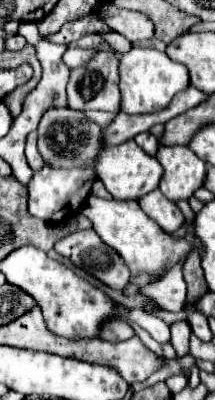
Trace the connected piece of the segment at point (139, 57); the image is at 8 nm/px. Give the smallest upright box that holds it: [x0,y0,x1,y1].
[120,47,190,115]

